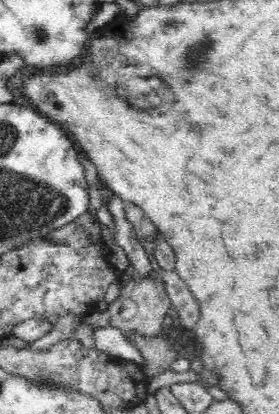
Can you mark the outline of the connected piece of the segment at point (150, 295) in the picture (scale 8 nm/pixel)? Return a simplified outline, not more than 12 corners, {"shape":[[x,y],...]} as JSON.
{"shape":[[134,274],[104,312],[82,323],[128,341],[164,335],[171,300],[161,279]]}

